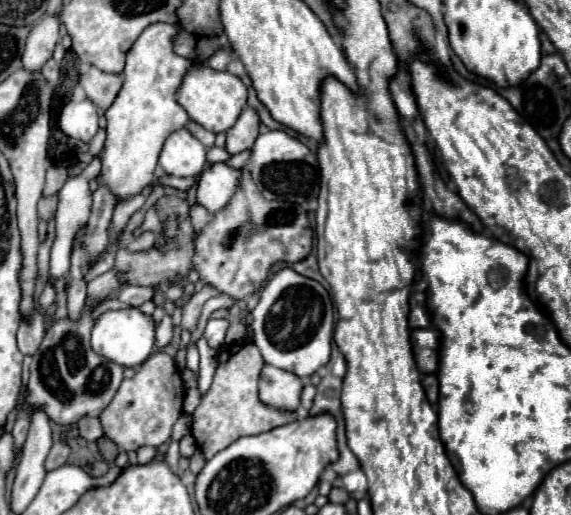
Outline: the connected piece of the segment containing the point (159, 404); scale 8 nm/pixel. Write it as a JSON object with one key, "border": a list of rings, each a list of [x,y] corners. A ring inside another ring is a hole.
{"border":[[[154,352],[136,372],[134,378],[124,378],[110,406],[100,414],[104,436],[110,438],[120,450],[138,450],[140,446],[162,446],[170,440],[172,426],[182,414],[184,382],[180,370],[166,352]]]}

